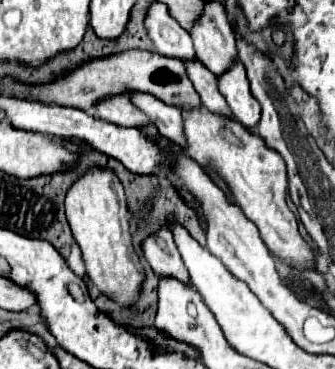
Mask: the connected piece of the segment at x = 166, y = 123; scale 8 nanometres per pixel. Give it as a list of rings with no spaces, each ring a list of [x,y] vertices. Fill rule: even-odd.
[[[127,92],[125,96],[141,112],[145,112],[151,118],[151,122],[157,126],[157,130],[165,138],[169,138],[169,140],[173,140],[185,148],[185,138],[181,136],[181,110],[177,106],[165,104],[159,98],[145,94],[145,92]]]

